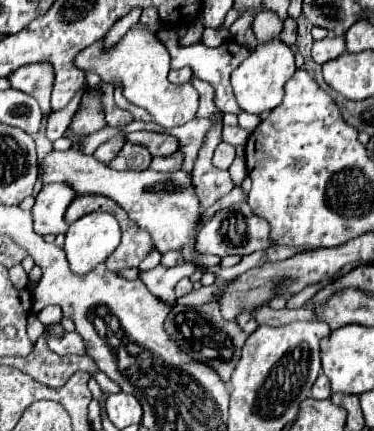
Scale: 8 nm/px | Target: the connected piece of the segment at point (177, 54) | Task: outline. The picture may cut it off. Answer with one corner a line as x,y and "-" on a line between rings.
164,25
160,31
158,31
158,37
160,37
160,41
166,45
166,49
168,49
168,53
170,53
170,57
172,57
172,69
180,69
180,67
190,67
192,69
192,73
198,77
198,79
204,79
204,81
208,81
208,83
212,83
214,85
214,89
216,89
216,97
214,97
214,103
216,103
216,107
222,111
222,113
234,113
234,115
240,115
242,113
242,109
240,109
240,105
236,103
236,99
234,99
234,93
232,93
232,87
230,87
230,73
250,55
250,49
246,49
246,47
242,47
242,45
238,45
236,41
226,41
226,43
222,43
220,47
206,47
202,41
198,41
198,43
192,43
192,45
180,45
178,43
178,37
176,37
176,33
174,33
174,29
168,25

